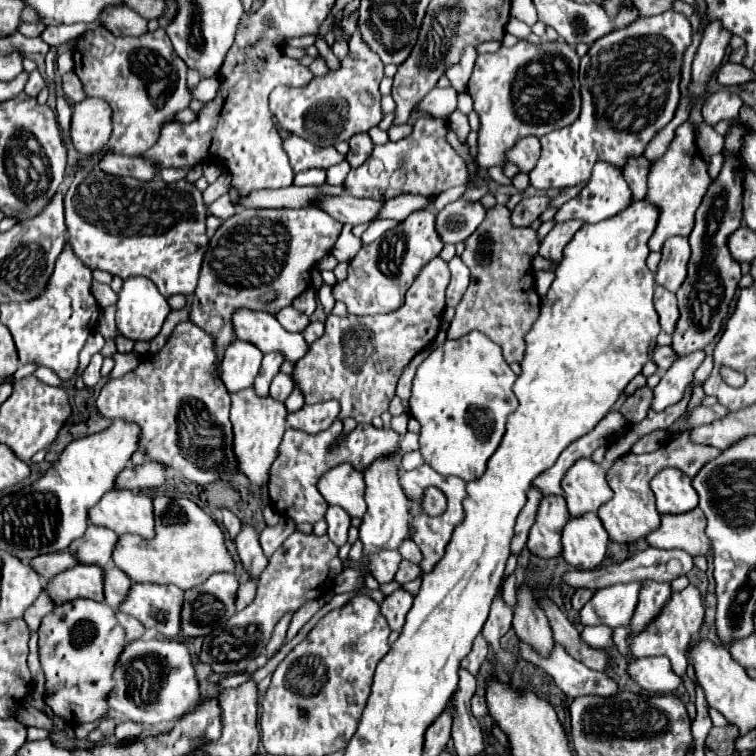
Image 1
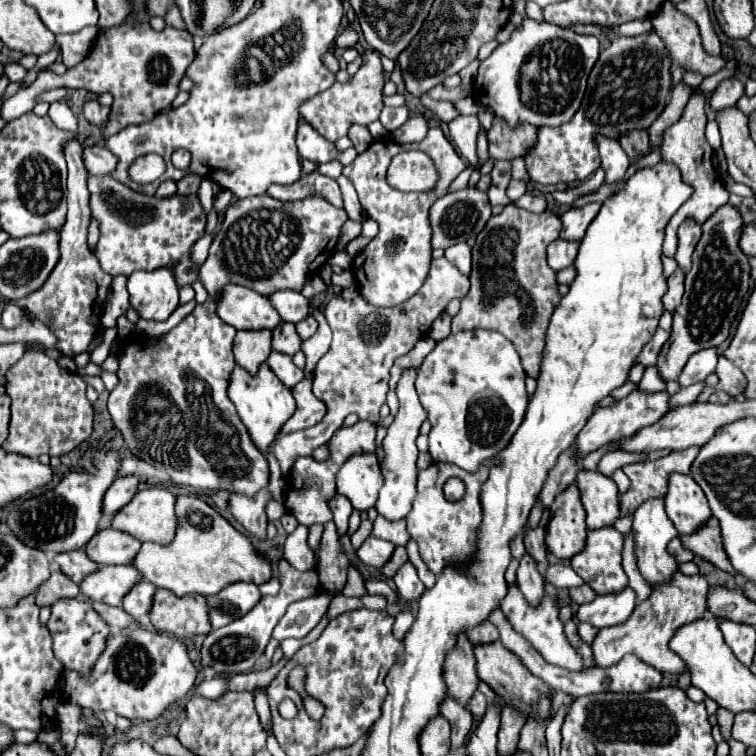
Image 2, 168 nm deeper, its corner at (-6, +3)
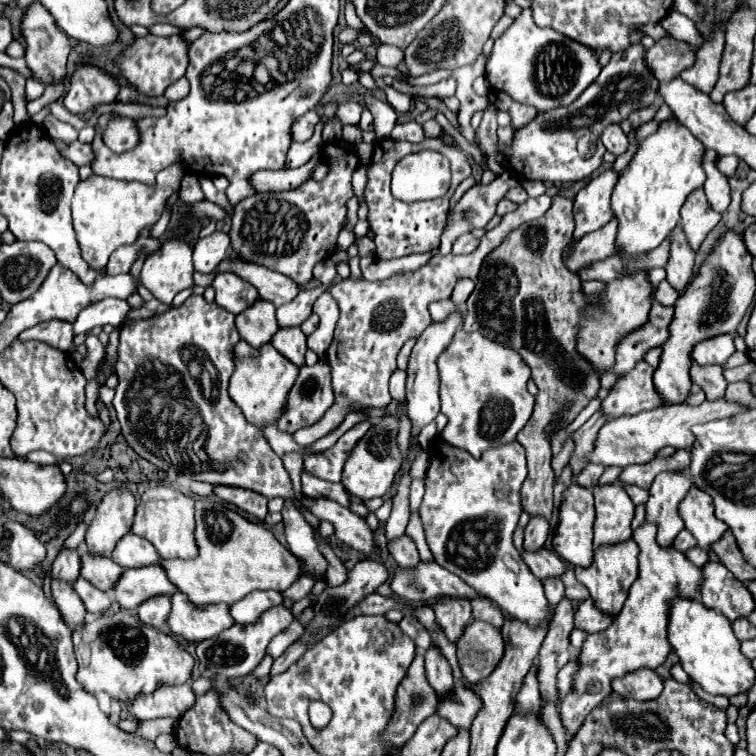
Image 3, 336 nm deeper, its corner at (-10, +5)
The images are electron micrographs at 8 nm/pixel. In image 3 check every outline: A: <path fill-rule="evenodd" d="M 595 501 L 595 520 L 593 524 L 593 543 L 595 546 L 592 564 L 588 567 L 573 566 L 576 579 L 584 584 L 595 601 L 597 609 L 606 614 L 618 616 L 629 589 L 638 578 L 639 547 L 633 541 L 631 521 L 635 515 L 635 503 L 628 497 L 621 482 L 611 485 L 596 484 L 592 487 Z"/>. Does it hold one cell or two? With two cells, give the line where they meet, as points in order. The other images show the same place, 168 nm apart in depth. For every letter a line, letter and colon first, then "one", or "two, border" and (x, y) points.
A: two, border (630, 538), (612, 544), (601, 544), (595, 548)

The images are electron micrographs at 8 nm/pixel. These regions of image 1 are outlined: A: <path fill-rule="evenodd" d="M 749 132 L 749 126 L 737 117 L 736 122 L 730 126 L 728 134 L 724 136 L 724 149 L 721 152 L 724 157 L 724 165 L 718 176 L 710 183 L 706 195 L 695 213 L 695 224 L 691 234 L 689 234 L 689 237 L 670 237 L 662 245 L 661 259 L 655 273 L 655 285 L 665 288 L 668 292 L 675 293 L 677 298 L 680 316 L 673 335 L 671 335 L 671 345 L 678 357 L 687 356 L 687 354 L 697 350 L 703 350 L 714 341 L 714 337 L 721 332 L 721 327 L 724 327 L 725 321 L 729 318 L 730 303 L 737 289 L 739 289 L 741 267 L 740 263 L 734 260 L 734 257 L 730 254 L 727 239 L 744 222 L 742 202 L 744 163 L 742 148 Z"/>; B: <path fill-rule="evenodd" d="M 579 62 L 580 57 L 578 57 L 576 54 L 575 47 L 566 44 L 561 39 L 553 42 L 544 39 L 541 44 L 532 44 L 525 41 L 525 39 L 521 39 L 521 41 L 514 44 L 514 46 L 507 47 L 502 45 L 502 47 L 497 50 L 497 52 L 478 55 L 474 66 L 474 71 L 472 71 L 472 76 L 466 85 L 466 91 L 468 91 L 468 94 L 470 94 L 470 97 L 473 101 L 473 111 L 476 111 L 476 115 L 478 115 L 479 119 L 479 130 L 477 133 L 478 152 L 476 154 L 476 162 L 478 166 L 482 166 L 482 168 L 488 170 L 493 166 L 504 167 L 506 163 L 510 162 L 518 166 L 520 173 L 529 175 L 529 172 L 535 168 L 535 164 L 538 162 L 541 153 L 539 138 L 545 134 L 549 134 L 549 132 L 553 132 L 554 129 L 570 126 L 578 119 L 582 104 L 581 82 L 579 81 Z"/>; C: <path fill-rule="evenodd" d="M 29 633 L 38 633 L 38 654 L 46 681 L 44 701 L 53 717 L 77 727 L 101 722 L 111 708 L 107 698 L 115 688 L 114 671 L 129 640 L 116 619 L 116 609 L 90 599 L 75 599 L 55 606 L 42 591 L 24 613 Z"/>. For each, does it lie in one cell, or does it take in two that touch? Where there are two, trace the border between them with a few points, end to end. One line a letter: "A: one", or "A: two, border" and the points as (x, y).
A: two, border (689, 237), (690, 257), (687, 261), (686, 275), (683, 282), (674, 292)
B: two, border (538, 138), (534, 135), (522, 137), (506, 153), (508, 161)
C: two, border (55, 606), (39, 623), (37, 630)

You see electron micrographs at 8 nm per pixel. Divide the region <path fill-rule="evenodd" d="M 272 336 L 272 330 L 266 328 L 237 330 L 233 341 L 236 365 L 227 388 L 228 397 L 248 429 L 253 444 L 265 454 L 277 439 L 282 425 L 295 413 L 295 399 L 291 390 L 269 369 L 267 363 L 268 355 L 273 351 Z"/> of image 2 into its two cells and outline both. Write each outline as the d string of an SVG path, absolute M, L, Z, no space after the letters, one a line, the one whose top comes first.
M271 329L237 330L233 341L233 354L236 364L255 375L260 364L267 362L272 349Z
M268 363L260 364L255 375L249 374L248 370L236 364L227 388L227 394L232 401L238 416L244 423L253 444L260 449L261 453L267 454L270 445L277 439L282 425L295 413L295 399L289 387L286 387L277 377Z

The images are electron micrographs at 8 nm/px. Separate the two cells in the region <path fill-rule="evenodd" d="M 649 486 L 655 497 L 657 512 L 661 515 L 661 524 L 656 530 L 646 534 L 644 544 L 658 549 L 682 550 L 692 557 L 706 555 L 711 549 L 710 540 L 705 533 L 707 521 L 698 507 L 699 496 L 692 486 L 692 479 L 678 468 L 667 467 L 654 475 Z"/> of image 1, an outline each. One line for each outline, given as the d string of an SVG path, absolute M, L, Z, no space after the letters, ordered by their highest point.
M667 467L657 472L649 484L651 493L655 497L657 512L660 515L681 515L693 508L698 507L699 496L692 486L692 479L678 470L678 468Z
M699 507L681 515L661 515L661 524L646 534L644 544L658 549L678 549L692 557L706 555L711 549L706 536L707 521Z

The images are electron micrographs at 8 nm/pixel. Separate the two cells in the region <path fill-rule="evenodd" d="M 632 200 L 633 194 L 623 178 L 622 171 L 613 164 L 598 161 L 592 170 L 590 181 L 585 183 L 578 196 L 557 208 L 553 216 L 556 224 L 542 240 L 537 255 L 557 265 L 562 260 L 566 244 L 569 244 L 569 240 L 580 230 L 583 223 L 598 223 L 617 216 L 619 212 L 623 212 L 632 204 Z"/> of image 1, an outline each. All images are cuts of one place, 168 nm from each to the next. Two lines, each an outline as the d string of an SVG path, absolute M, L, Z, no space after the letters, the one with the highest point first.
M598 161L594 166L590 181L585 183L581 192L574 199L569 200L560 208L557 208L553 216L556 224L567 222L568 220L579 220L583 223L598 223L601 220L610 219L617 216L619 212L626 210L632 204L633 194L624 180L622 171L613 164L605 161Z
M568 220L555 224L542 240L537 255L540 255L545 261L557 265L562 260L566 244L569 244L569 240L580 230L582 225L583 222L579 220Z

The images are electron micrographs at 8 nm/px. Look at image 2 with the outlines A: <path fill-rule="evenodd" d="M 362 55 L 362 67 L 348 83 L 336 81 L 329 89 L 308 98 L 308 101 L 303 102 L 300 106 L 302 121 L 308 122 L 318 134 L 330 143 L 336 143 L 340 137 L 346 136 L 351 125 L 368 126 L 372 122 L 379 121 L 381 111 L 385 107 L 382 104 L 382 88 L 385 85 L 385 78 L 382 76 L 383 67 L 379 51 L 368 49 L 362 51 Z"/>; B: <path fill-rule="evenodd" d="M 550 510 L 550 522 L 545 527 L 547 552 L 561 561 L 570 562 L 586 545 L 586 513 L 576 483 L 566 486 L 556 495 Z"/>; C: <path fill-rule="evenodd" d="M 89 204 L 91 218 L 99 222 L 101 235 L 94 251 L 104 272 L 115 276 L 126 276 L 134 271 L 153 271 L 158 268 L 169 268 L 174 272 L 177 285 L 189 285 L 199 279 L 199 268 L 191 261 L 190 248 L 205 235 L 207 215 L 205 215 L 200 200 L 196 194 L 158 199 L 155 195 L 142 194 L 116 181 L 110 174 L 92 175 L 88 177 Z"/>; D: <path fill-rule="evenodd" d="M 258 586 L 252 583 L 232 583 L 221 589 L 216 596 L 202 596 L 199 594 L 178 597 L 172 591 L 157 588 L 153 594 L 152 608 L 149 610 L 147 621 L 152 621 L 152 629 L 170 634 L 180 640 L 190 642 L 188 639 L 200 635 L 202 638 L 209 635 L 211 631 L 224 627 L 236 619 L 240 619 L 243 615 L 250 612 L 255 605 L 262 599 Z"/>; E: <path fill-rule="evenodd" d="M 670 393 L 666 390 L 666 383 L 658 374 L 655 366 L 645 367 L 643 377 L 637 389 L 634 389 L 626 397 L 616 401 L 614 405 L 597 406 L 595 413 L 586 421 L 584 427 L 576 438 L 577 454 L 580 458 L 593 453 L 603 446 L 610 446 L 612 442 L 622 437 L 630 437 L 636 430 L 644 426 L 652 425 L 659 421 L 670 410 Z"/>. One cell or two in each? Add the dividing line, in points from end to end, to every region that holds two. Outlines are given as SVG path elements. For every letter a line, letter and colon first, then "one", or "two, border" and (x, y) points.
A: one
B: one
C: one
D: two, border (206, 596), (208, 621), (212, 630)
E: two, border (638, 388), (650, 392), (665, 390)

